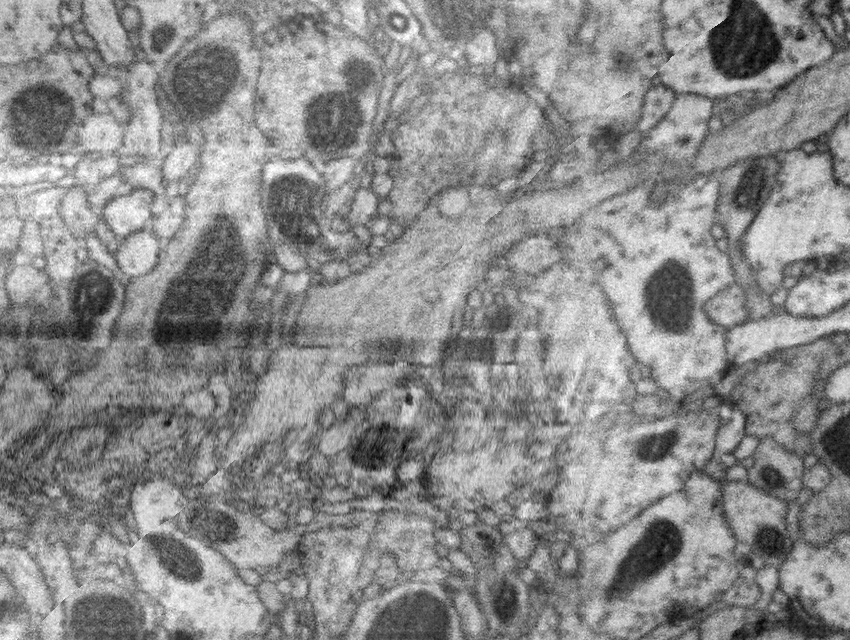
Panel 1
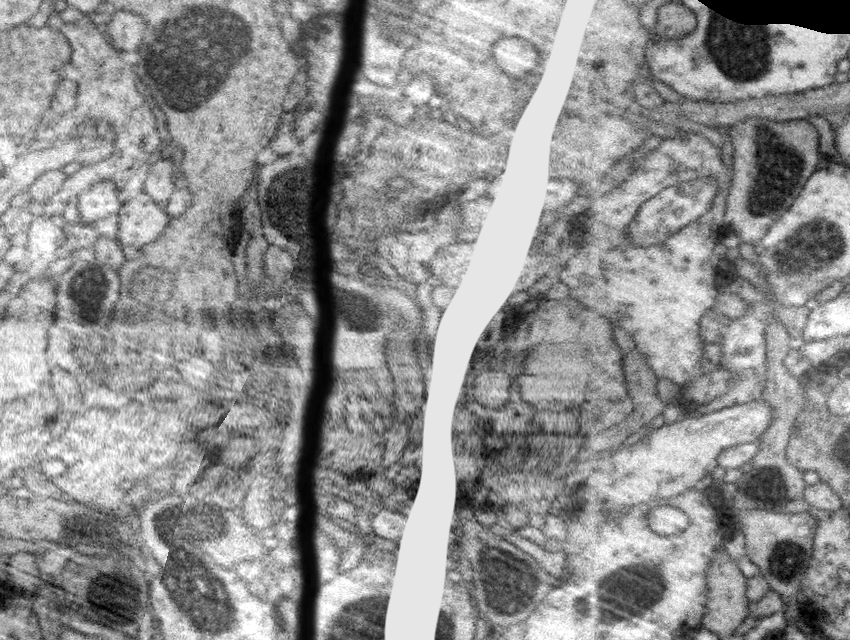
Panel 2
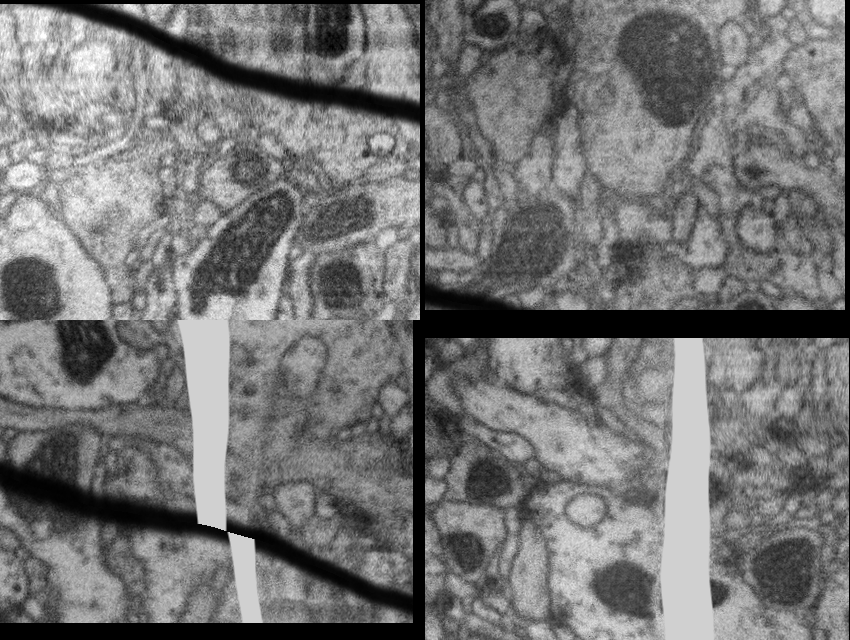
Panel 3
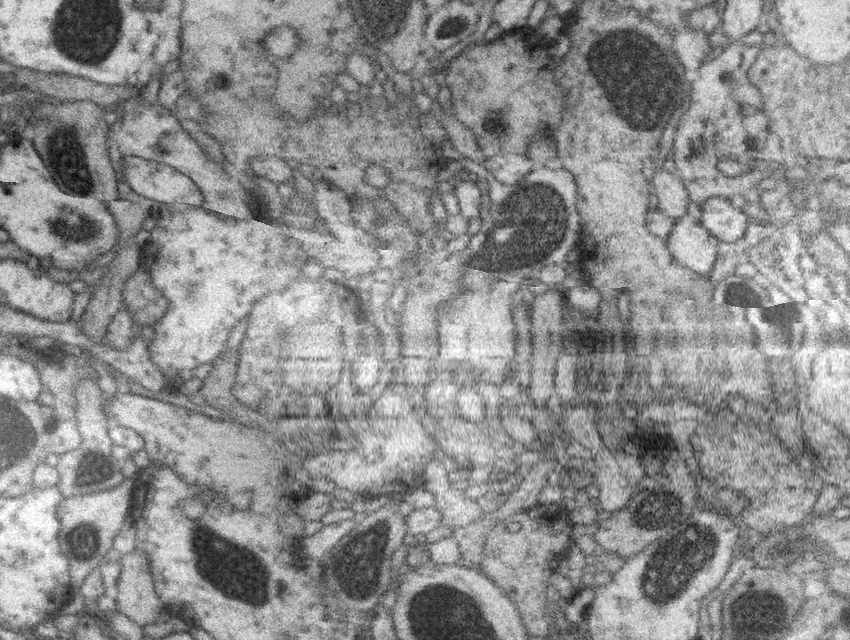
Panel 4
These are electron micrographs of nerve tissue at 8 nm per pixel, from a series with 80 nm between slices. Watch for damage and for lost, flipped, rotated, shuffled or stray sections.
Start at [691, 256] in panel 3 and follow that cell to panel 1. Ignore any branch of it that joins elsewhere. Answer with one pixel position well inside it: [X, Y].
[137, 253]

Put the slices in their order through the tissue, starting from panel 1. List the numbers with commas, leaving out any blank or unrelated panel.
1, 4, 2, 3

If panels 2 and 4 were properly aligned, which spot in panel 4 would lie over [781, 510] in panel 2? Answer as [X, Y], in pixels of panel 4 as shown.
[84, 494]

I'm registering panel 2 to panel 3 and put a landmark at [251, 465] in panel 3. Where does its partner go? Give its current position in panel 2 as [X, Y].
[595, 160]

